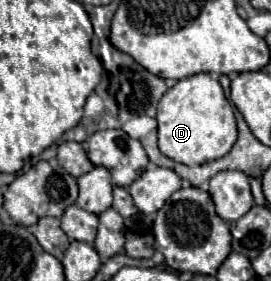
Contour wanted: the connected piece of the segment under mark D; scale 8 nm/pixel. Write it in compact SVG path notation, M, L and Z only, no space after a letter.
M195 74L169 88L157 106L159 150L181 164L197 166L225 156L237 140L235 116L221 84L209 74Z

